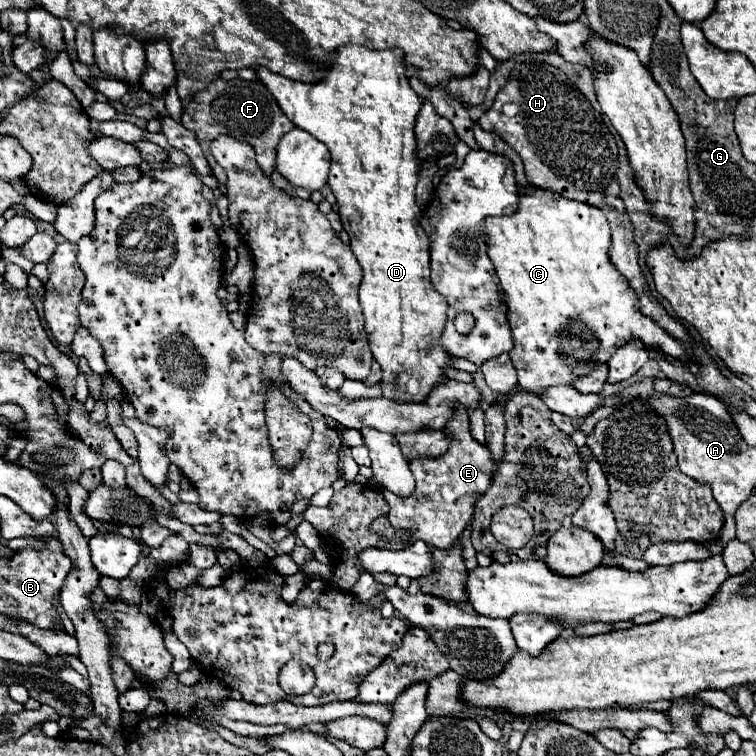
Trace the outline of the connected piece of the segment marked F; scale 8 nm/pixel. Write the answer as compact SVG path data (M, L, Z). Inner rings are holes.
M218 78L218 80L210 82L204 90L196 92L192 96L190 104L182 112L182 124L188 130L196 132L206 158L210 158L208 146L218 134L226 134L236 140L252 144L256 150L256 160L266 174L270 174L274 170L276 146L278 146L280 138L288 130L294 128L294 124L280 110L278 102L272 98L272 94L268 92L268 88L262 82L256 82L256 80L248 82L242 78L234 78L234 80Z

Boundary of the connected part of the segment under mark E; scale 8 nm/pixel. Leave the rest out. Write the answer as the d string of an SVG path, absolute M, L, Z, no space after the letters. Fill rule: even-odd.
M456 404L456 410L450 418L448 426L442 430L450 440L448 450L438 458L412 458L410 470L416 478L416 488L410 496L402 498L392 494L390 490L382 490L390 514L388 520L394 528L406 528L412 532L414 540L424 540L434 548L448 548L456 538L460 538L462 530L470 522L474 514L474 504L478 502L480 494L490 486L494 460L488 448L480 446L470 434L470 408Z

